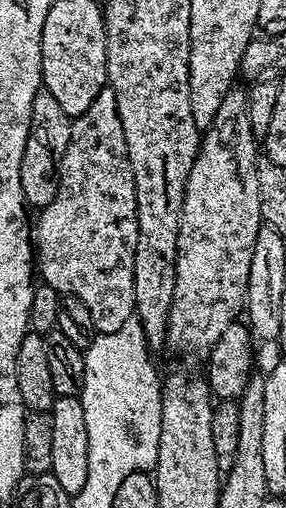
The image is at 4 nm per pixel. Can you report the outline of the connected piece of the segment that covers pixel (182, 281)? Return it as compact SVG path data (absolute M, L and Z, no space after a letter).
M241 87L231 88L228 94L224 94L224 102L220 102L220 110L216 110L216 118L209 128L205 129L198 146L198 157L192 162L192 170L188 174L188 182L184 190L184 202L180 214L180 230L178 231L178 257L176 258L176 290L172 294L172 310L168 314L168 330L166 331L166 344L174 347L176 351L183 352L186 356L205 357L210 347L228 330L228 326L239 319L246 302L246 287L248 286L248 270L252 266L252 250L256 246L256 234L264 227L262 211L260 210L260 190L256 182L256 170L260 159L260 148L256 145L256 137L252 134L252 126L248 122L247 93L240 90Z

